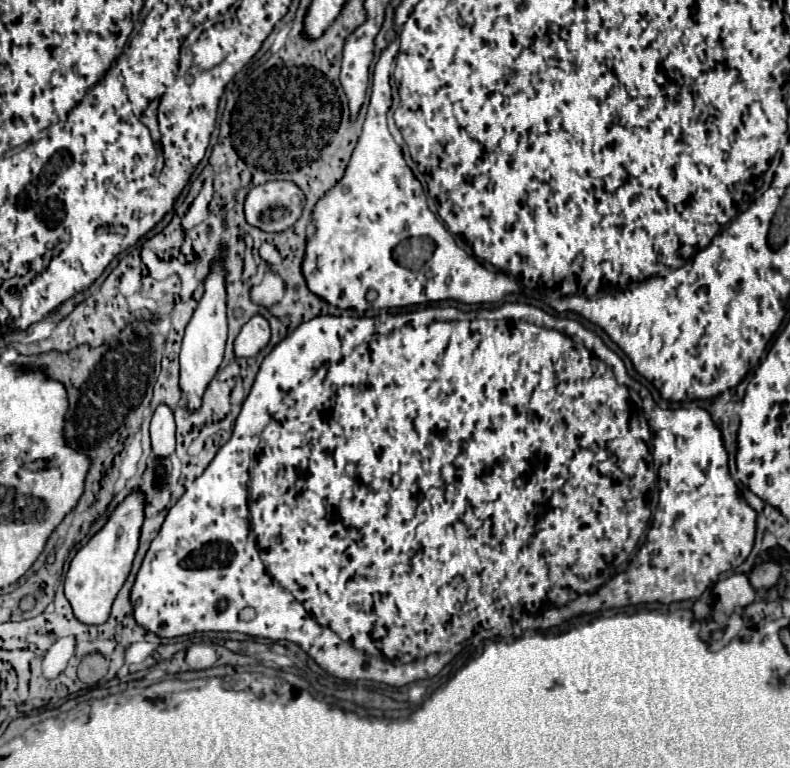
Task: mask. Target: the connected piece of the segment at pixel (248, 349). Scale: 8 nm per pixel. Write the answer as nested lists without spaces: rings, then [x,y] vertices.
[[[261,315],[251,317],[239,337],[235,339],[235,355],[237,357],[255,357],[255,353],[259,353],[271,339],[271,327],[269,321]]]

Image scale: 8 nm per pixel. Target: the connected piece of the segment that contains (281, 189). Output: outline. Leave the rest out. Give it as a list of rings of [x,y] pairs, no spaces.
[[[267,181],[263,185],[257,185],[245,199],[247,223],[259,227],[261,231],[285,231],[301,217],[301,201],[305,205],[305,195],[293,181]]]

